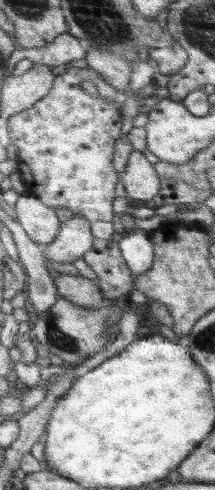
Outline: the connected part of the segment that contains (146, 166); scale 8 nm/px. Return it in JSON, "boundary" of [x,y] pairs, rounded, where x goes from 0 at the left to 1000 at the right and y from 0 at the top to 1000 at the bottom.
{"boundary":[[[623,306],[567,361],[577,386],[600,402],[679,410],[744,394],[753,369],[744,361],[726,361],[726,353],[707,333],[670,320],[665,312]]]}

